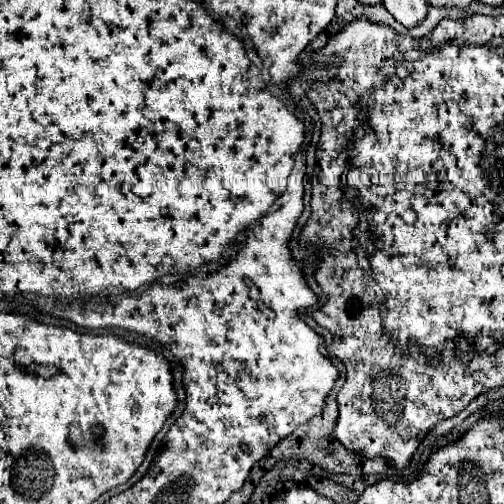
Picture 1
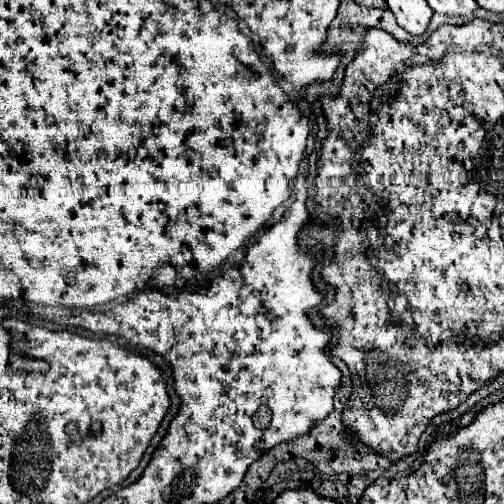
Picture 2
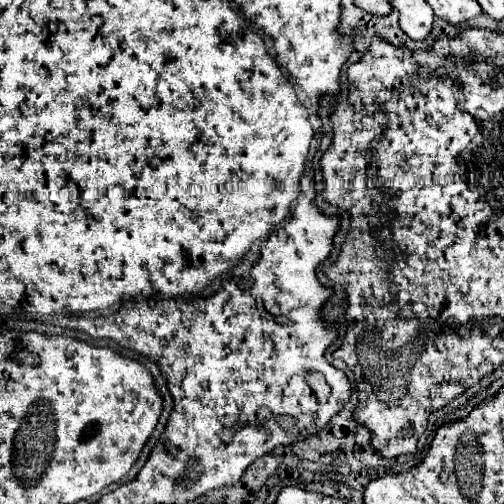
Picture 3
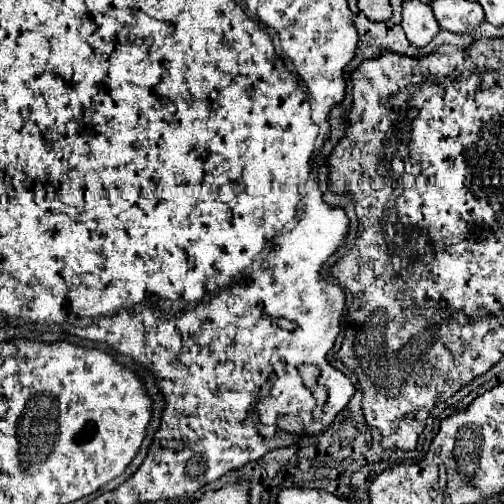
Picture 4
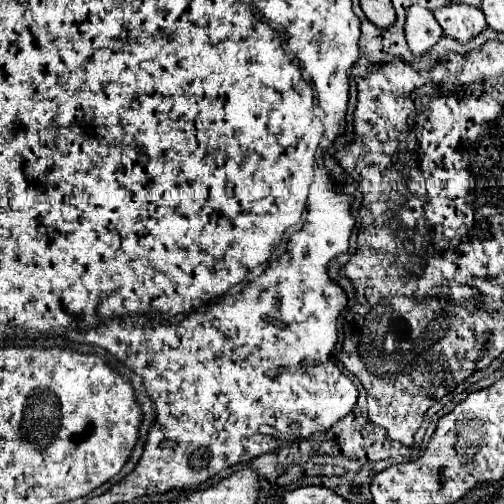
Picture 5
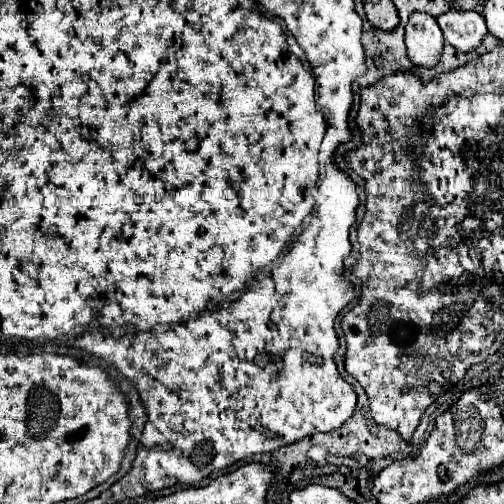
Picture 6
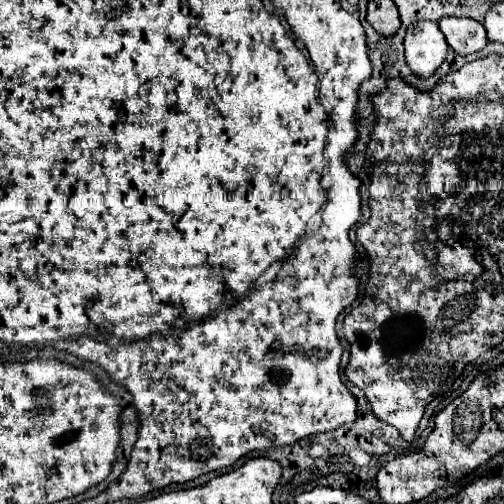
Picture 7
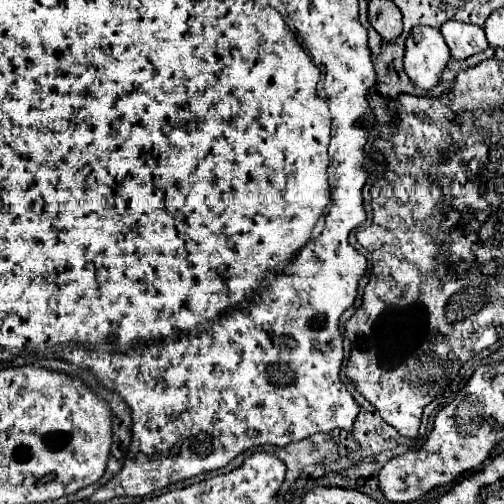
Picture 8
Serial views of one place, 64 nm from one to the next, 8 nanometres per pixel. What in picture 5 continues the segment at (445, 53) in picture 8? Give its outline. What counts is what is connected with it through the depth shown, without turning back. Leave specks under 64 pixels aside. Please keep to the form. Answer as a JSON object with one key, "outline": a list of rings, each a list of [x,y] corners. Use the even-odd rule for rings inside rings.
{"outline":[[[418,4],[408,8],[404,30],[406,30],[408,46],[416,56],[430,50],[442,36],[442,28],[436,22],[434,14],[428,12],[426,8],[420,8]]]}

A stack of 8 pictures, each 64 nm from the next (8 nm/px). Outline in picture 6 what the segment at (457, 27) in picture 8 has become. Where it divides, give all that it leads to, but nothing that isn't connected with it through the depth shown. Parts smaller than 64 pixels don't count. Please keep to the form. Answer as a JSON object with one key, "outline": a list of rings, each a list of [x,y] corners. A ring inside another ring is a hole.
{"outline":[[[452,10],[452,12],[440,14],[436,20],[444,32],[444,40],[462,52],[468,52],[480,46],[482,38],[488,32],[484,16],[478,12]]]}

